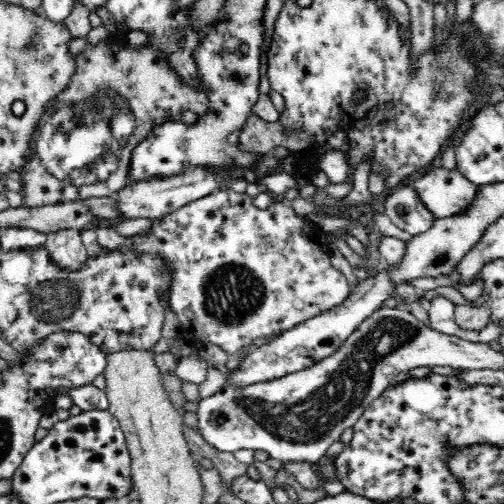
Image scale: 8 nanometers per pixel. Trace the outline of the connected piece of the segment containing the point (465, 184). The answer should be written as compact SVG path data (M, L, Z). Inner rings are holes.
M445 167L429 169L414 185L434 218L466 214L479 190L479 185L470 182L461 172Z

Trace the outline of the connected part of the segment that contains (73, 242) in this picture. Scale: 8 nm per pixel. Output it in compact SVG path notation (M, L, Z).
M67 229L47 235L45 242L47 257L56 268L68 272L82 270L88 255L82 245L80 233L80 230Z

